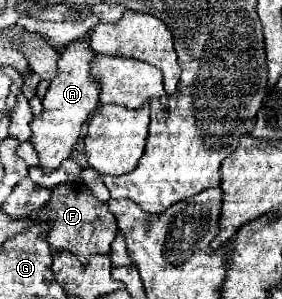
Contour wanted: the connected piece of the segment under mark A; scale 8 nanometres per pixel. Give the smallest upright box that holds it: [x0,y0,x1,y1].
[29,41,99,173]

